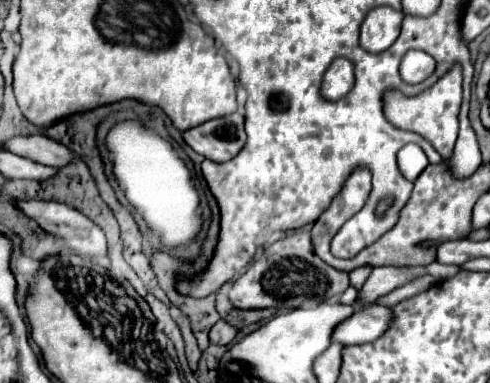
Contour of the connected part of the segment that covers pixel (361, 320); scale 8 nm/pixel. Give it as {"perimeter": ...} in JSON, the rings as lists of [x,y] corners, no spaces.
{"perimeter":[[[372,305],[364,311],[356,311],[350,319],[340,323],[334,331],[334,341],[340,341],[342,345],[362,345],[374,341],[376,337],[382,337],[382,333],[386,333],[390,321],[394,321],[390,307]]]}

